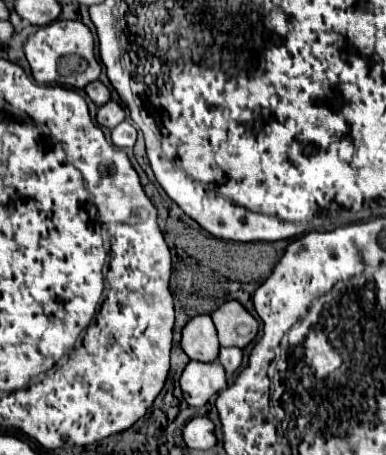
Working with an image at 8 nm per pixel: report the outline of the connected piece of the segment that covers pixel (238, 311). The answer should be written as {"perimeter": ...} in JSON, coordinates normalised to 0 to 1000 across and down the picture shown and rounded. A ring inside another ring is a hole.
{"perimeter":[[[593,659],[573,677],[547,686],[547,703],[562,721],[573,760],[635,765],[671,725],[666,703],[614,659]]]}

